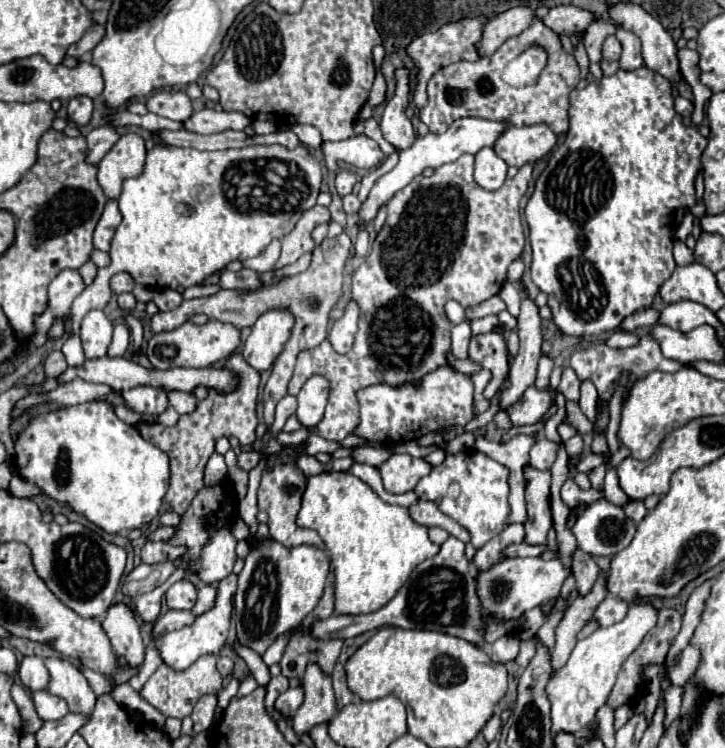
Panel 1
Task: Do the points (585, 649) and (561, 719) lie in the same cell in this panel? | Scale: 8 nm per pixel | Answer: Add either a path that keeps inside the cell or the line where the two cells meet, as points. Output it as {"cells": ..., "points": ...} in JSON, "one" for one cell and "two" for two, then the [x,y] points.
{"cells":"one","points":[[578,662],[558,717]]}

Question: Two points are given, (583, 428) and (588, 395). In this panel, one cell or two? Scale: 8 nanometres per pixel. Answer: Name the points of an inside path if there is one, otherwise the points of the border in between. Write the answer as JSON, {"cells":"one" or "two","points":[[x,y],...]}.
{"cells":"two","points":[[578,401],[581,411],[584,412],[584,414],[593,423]]}

